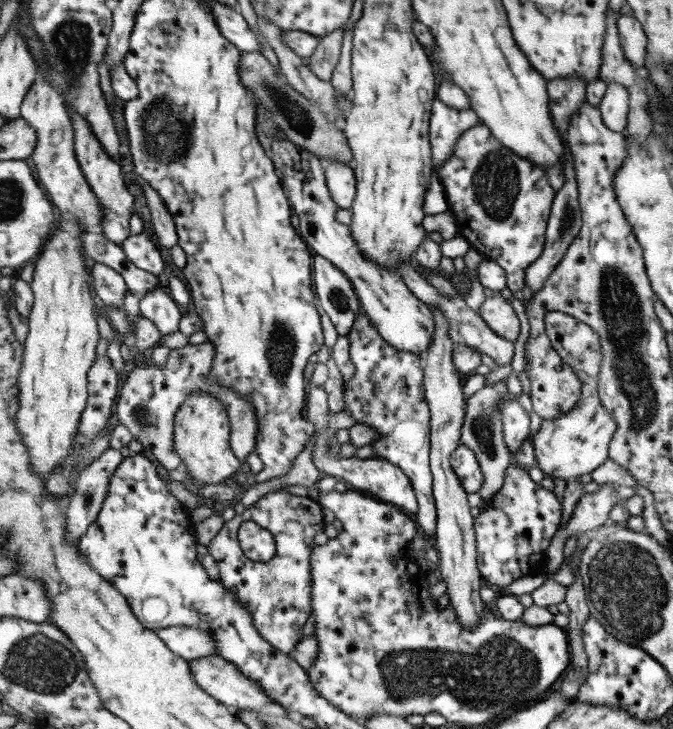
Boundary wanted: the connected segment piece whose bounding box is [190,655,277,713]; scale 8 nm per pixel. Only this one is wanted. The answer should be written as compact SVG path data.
M219 655L190 660L190 667L197 685L201 686L209 695L216 697L217 700L237 711L251 709L260 713L260 710L263 710L267 704L277 704L267 695L267 691L263 691L253 679L249 679L247 675L243 674L243 671L236 664Z

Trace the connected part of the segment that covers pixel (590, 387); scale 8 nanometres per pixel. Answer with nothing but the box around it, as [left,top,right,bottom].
[533,312,617,480]

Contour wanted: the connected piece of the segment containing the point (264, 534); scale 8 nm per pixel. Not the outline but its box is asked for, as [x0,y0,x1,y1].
[239,522,276,562]

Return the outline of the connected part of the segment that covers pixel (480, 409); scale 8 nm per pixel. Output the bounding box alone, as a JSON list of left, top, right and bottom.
[462,380,512,502]

